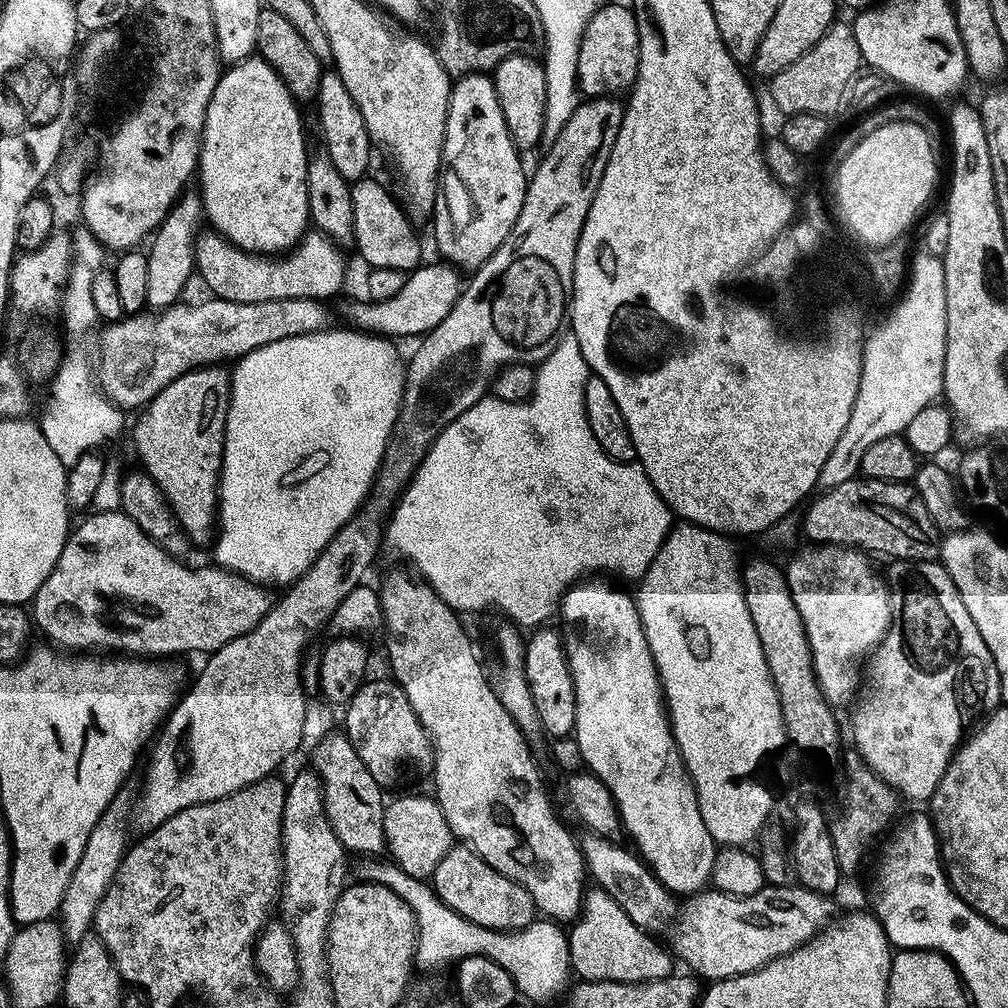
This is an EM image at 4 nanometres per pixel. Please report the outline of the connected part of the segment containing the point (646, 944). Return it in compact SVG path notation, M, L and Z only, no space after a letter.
M601 888L591 889L585 895L582 913L571 928L568 932L570 966L583 981L648 982L673 973L672 962L667 952L654 940L656 938L632 922Z

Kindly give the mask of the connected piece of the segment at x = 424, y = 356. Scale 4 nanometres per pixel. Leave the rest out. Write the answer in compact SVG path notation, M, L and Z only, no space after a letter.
M612 94L594 96L585 99L574 110L574 114L570 114L570 118L566 124L562 126L560 133L551 137L549 144L552 145L549 146L548 153L541 158L540 165L536 168L536 173L531 173L528 188L524 191L522 210L514 222L514 226L510 230L509 236L496 250L494 250L492 254L490 254L490 258L485 261L483 265L471 273L472 281L470 281L469 284L467 281L467 283L463 285L460 297L454 302L450 314L446 318L442 318L440 325L433 328L431 332L427 333L427 335L419 341L421 344L417 346L416 353L412 356L412 361L407 361L406 364L404 400L400 403L400 417L396 419L396 431L388 445L388 449L384 451L384 460L380 463L380 471L376 474L376 482L372 485L371 493L368 499L364 501L360 511L349 520L346 526L342 526L342 530L338 530L338 534L334 534L334 538L326 547L324 547L322 554L316 556L316 561L300 575L299 580L295 581L295 583L285 591L289 592L286 593L281 600L277 599L275 603L273 603L272 609L270 609L270 611L267 612L257 624L251 625L251 627L245 630L241 636L234 638L230 642L226 642L222 647L216 649L215 652L211 653L211 655L205 659L208 661L205 662L204 669L200 672L200 677L193 682L192 689L190 689L189 692L187 689L187 691L177 699L172 711L168 713L166 719L163 721L162 727L159 729L154 743L151 745L151 748L153 748L152 753L148 756L148 769L144 772L144 785L141 786L140 792L138 788L138 795L135 797L132 806L130 824L135 831L136 828L140 831L138 833L147 834L154 831L156 827L162 826L162 822L166 822L166 818L174 818L174 814L178 814L190 806L198 806L199 804L205 804L206 802L214 802L218 798L226 798L238 790L250 787L254 782L269 779L269 777L279 769L281 761L292 751L301 747L303 738L303 716L306 714L306 697L303 692L302 682L300 681L300 667L301 661L306 655L308 639L310 639L324 623L327 625L329 621L331 621L332 616L335 614L335 610L337 610L342 600L346 598L352 590L362 584L362 581L365 579L363 576L367 574L368 567L371 566L372 559L376 556L376 551L378 551L379 548L382 548L382 529L385 527L386 521L400 493L404 491L408 481L411 480L412 475L416 473L416 468L422 461L424 461L425 456L428 455L428 450L432 447L433 442L438 438L440 431L446 427L447 424L458 419L466 410L470 410L470 406L474 406L479 402L479 400L485 399L486 393L490 388L490 381L492 377L500 371L500 369L507 366L507 364L539 365L540 361L547 358L547 356L558 346L558 342L562 335L560 322L563 318L565 321L566 315L570 310L572 275L574 274L574 258L576 257L578 238L580 237L580 231L584 225L584 219L590 208L590 202L596 193L596 187L600 184L600 179L604 173L604 167L608 161L609 150L612 147L613 133L610 131L610 128L608 132L608 123L610 123L611 120L612 123L618 122L624 117L624 104L621 103L621 101L618 102L616 100L619 99Z

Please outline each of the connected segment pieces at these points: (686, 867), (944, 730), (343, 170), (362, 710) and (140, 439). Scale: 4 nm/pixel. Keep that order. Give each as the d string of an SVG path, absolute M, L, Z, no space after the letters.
M588 578L583 582L577 582L564 593L558 605L558 617L564 623L562 629L562 639L564 653L567 656L569 672L573 678L574 690L576 691L576 727L574 739L578 742L578 750L582 750L587 771L598 777L603 784L608 787L610 794L616 803L616 811L620 813L620 823L623 831L632 835L635 851L641 860L651 868L657 878L662 881L669 893L681 892L681 897L687 898L695 893L705 891L709 887L714 870L714 862L718 845L716 840L706 830L706 822L700 813L698 798L696 797L696 787L692 781L692 776L688 772L688 767L684 765L684 759L680 756L680 751L676 745L676 739L672 737L672 725L668 723L666 711L666 701L664 699L664 689L660 687L660 675L656 672L654 658L650 654L650 646L646 642L646 634L642 630L640 612L636 609L635 599L631 595L627 596L620 588L615 588L612 584L603 584L603 579Z
M917 560L907 566L900 566L900 569L896 572L896 580L900 583L898 611L895 613L894 623L888 627L888 633L884 636L883 642L877 644L876 651L867 657L866 684L872 687L870 704L866 708L857 710L856 717L852 720L852 736L856 739L855 751L864 759L864 763L872 771L878 773L896 793L903 799L905 796L908 800L928 802L931 801L932 795L938 790L938 782L942 782L942 774L946 774L948 764L952 761L952 755L956 753L957 748L962 743L962 737L965 735L964 723L979 708L995 710L1001 707L1000 675L998 674L998 666L994 662L994 654L990 654L990 646L986 646L986 638L982 638L982 634L978 634L978 626L974 626L974 618L970 618L970 610L966 610L966 602L962 602L962 594L958 594L958 586L954 586L954 582L943 564L935 560Z
M328 70L321 75L320 85L314 97L316 112L320 115L320 132L324 135L324 148L329 162L342 174L344 179L355 182L365 175L368 159L371 158L371 141L368 139L366 122L362 118L362 110L350 98L350 90L342 86L342 78L335 70Z
M391 678L364 682L342 712L342 732L358 750L358 758L366 762L366 770L374 774L374 782L388 790L403 768L427 769L432 763L432 739L410 706L410 698Z
M205 366L196 368L192 372L182 374L178 378L174 378L174 382L170 382L170 386L166 386L160 393L155 396L152 401L145 404L140 416L136 420L136 425L132 428L132 444L136 447L136 452L140 455L143 471L152 477L153 482L159 486L162 494L168 500L169 506L172 508L173 514L176 516L177 522L187 533L189 540L193 545L204 544L213 539L214 533L218 528L218 509L220 507L220 467L224 461L224 431L226 430L226 422L228 421L228 407L232 401L232 377L229 369L224 366Z

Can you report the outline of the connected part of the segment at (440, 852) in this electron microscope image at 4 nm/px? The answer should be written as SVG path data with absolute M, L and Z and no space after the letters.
M431 795L396 796L384 805L384 842L386 852L406 874L427 881L438 870L438 862L452 849L454 837L442 814L440 805Z

